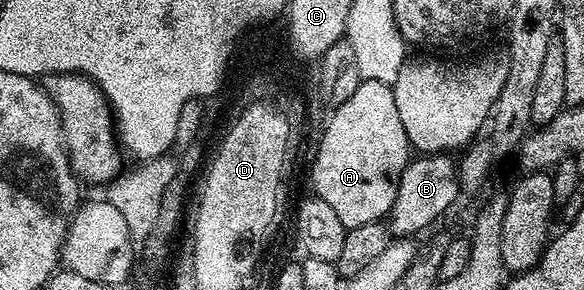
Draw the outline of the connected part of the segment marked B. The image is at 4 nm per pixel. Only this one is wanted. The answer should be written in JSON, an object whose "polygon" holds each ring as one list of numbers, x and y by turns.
{"polygon":[[423,154,408,163,406,170,399,175,399,193,395,195,395,204,389,213,392,237,414,237,414,232,425,231,438,216,450,210,451,203,461,196,455,177,456,167,456,161,447,154]]}

